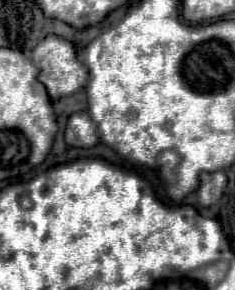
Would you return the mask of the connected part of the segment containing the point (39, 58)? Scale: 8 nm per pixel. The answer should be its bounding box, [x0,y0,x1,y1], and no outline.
[31,34,87,100]

